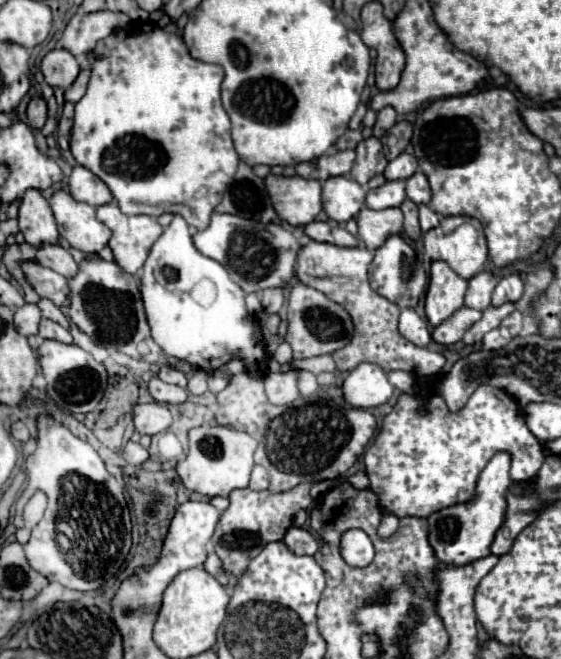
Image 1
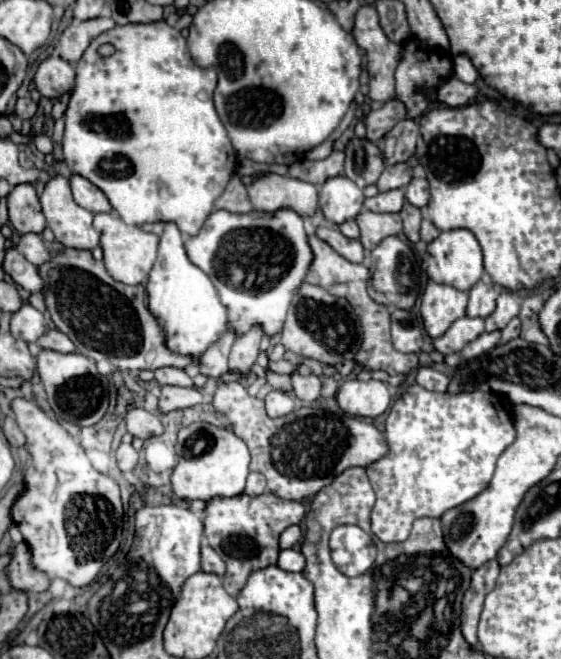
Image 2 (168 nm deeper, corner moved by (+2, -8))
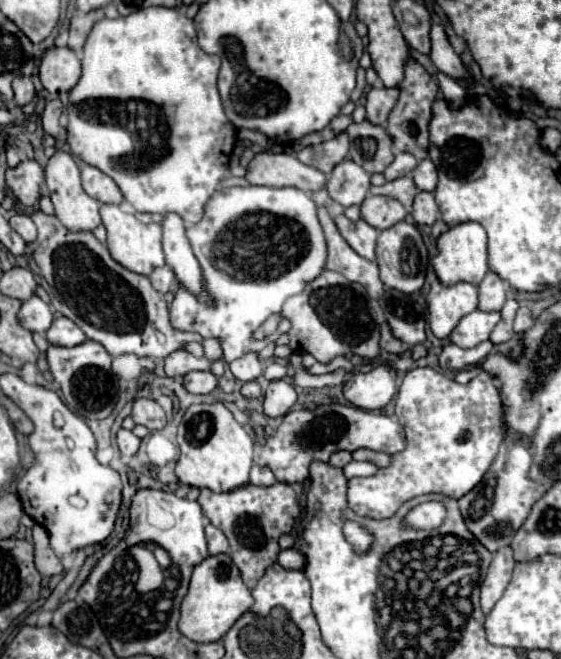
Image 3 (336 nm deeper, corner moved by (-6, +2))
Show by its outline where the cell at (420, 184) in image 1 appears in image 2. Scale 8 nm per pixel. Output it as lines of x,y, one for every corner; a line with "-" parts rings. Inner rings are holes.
413,178
405,188
405,198
417,208
425,208
429,202
429,184
425,178

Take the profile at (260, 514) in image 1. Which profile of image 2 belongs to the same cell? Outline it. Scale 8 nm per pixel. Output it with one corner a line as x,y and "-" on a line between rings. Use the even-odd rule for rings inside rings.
261,494
261,496
231,496
231,498
213,498
205,510
205,538
207,544
223,558
227,564
227,572
223,576
225,590
233,596
241,592
247,582
247,576
253,570
267,568
277,564
279,556
279,536
281,532
291,526
299,524
305,516
305,508
301,502
281,500
275,494

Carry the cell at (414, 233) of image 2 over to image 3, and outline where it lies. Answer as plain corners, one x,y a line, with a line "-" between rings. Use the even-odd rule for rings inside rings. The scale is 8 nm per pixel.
419,192
415,196
413,208
411,208
411,216
417,224
433,224
439,216
439,208
435,204
433,192

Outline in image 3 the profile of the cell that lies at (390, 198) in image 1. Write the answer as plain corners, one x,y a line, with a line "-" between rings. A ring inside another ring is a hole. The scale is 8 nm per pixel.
401,176
397,180
385,182
383,186
371,186
371,194
381,194
381,196
395,198
395,200
399,200
407,208
407,212
411,210
411,204
413,204
413,198
417,196
417,192
419,190
413,184
411,176

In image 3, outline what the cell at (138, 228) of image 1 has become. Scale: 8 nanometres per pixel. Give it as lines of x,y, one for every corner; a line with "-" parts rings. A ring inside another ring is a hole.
103,204
101,206
101,220
107,228
107,246
111,256
131,272
149,276
153,268
163,266
163,248
161,248
161,224
143,224
133,214
123,212
115,204

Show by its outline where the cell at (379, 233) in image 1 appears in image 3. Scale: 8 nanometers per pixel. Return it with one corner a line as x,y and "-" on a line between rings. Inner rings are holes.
367,196
361,204
361,218
377,230
395,226
407,216
401,202
387,196

